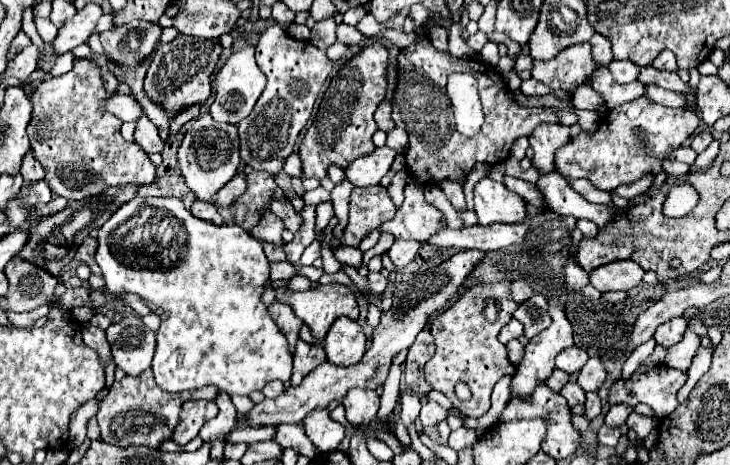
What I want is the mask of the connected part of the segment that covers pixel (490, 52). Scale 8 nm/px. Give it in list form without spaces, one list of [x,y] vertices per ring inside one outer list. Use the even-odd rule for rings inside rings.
[[[488,41],[481,50],[481,56],[485,63],[496,66],[498,62],[498,46],[493,41]]]

